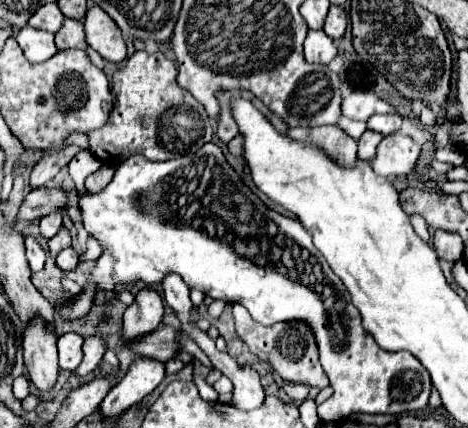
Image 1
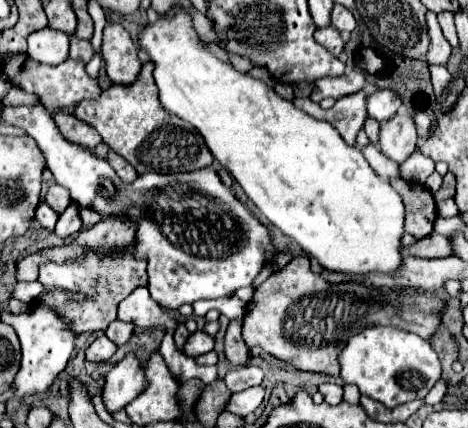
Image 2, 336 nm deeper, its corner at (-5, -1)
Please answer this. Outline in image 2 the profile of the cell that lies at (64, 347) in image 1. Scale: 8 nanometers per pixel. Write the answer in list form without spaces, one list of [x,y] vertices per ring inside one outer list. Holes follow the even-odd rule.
[[[98,335],[86,349],[86,361],[104,363],[114,355],[114,351],[116,351],[116,345],[106,335]]]

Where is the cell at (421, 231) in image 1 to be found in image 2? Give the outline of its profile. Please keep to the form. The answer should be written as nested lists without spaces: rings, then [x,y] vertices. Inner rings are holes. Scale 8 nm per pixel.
[[[390,179],[390,183],[406,205],[406,233],[412,233],[416,239],[430,235],[436,219],[436,203],[432,193],[424,185],[404,179]]]

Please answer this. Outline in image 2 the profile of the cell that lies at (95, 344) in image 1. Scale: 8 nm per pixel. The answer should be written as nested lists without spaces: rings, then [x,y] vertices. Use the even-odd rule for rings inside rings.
[[[112,321],[110,327],[106,329],[106,337],[108,337],[112,343],[122,345],[122,343],[126,343],[126,341],[130,339],[132,331],[134,331],[134,325],[122,323],[122,321]]]

